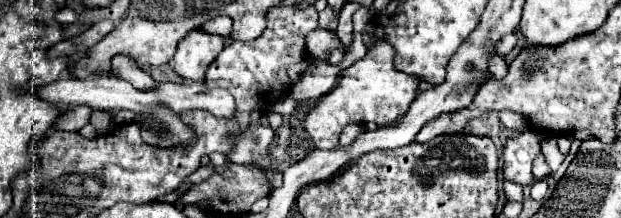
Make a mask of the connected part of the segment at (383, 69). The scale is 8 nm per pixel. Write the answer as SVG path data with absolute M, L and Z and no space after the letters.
M374 42L374 46L368 50L368 54L352 64L348 70L342 72L338 84L324 94L318 104L306 114L304 126L314 140L316 148L332 150L338 146L338 136L344 126L348 124L364 124L364 122L376 122L378 126L394 124L402 114L408 112L410 102L418 94L418 78L408 76L404 72L398 72L392 64L394 50L386 42Z

